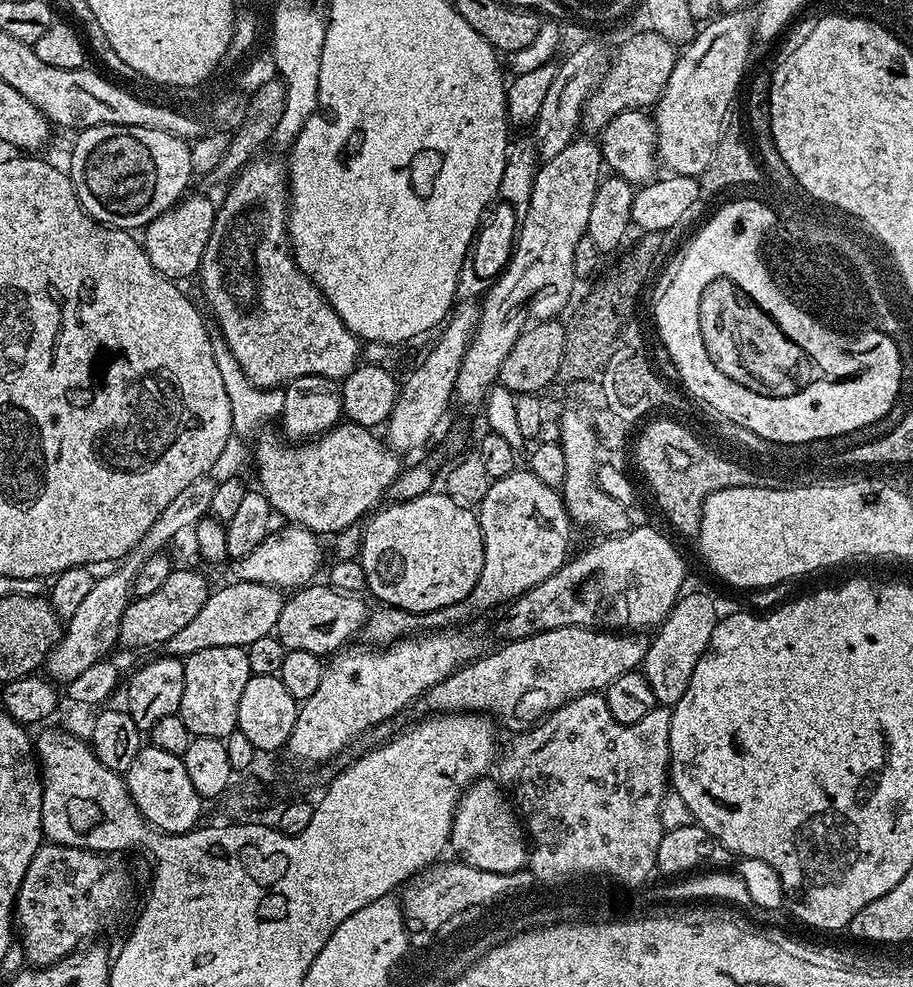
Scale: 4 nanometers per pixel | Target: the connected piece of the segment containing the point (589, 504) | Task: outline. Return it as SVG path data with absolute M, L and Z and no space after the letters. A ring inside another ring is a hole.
M576 412L564 415L558 440L566 458L562 497L571 523L576 526L581 524L584 528L593 528L596 532L604 532L600 534L619 534L629 531L629 509L625 505L614 502L614 498L610 498L610 494L606 494L596 481L598 459L596 460L595 448L598 448L598 439L591 421L585 415L582 417Z

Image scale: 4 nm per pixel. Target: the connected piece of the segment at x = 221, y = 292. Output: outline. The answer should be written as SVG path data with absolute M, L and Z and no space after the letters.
M261 155L259 158L256 158L252 160L251 163L249 163L242 171L240 171L240 175L235 177L231 181L230 187L227 189L229 190L228 193L224 196L224 201L219 201L217 210L216 210L216 217L214 218L214 226L210 230L210 238L206 242L206 250L202 254L202 262L200 263L200 271L198 273L198 281L200 280L200 284L202 287L204 287L204 300L206 303L208 303L207 311L210 313L212 311L211 319L214 321L216 319L216 324L218 327L220 327L219 334L222 337L222 340L225 344L228 345L228 348L230 351L233 352L234 358L238 360L238 364L242 366L242 370L245 371L246 377L250 378L250 382L257 385L258 388L278 388L281 386L287 386L287 384L290 383L292 380L297 380L298 378L302 378L303 376L321 376L322 378L330 378L331 380L340 382L343 381L344 377L349 376L353 372L354 369L356 369L356 365L358 361L361 359L360 356L360 347L362 347L361 341L355 336L350 329L347 328L347 326L344 325L342 322L342 318L338 318L338 314L334 310L334 306L331 302L329 302L324 295L320 293L318 290L318 286L312 281L309 276L307 276L306 273L301 270L301 268L296 265L296 258L292 254L292 246L288 238L288 209L290 207L290 193L288 191L288 170L285 164L285 161L283 159L280 160L271 160L270 157Z

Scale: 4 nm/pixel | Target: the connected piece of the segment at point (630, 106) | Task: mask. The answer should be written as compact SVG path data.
M645 30L637 36L630 37L621 46L620 53L613 60L611 57L604 77L588 95L580 115L580 132L596 134L618 114L651 109L660 99L666 82L670 82L670 74L676 65L677 55L674 45L666 42L666 38L662 38L657 32Z

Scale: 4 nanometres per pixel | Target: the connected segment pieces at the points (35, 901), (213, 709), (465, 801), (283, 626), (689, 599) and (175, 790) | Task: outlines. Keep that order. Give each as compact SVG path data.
M41 843L34 858L30 858L26 878L22 878L22 886L14 898L14 924L18 929L18 944L24 947L24 956L32 963L29 965L42 969L56 964L62 957L77 951L85 942L99 937L96 935L106 931L127 910L132 900L132 880L127 870L112 860L115 859L99 852L89 852L87 848Z
M210 646L210 650L198 650L183 657L183 662L184 685L178 715L182 718L182 722L186 722L186 730L190 730L193 736L223 740L231 732L237 731L238 702L242 698L242 690L246 690L246 682L252 677L247 651L238 646Z
M481 778L467 785L452 815L451 851L456 851L461 861L507 877L510 872L519 873L527 865L530 851L525 829L499 783L492 778Z
M312 582L299 587L285 599L282 614L278 614L274 635L289 652L310 650L310 654L321 658L335 654L351 641L348 639L355 632L357 635L363 629L364 621L368 619L369 605L364 605L360 599L359 595L339 592L324 582Z
M688 590L676 601L664 623L655 629L653 636L656 637L652 644L650 640L644 653L642 671L650 682L650 690L654 690L657 705L675 706L684 697L686 686L690 686L690 678L694 674L694 666L698 666L698 658L702 658L710 646L717 619L715 602L704 592Z
M151 746L141 747L126 774L126 783L136 809L151 827L169 834L179 834L191 832L201 823L202 801L198 790L194 790L190 782L190 774L186 774L186 766L181 757L166 754L166 750Z

